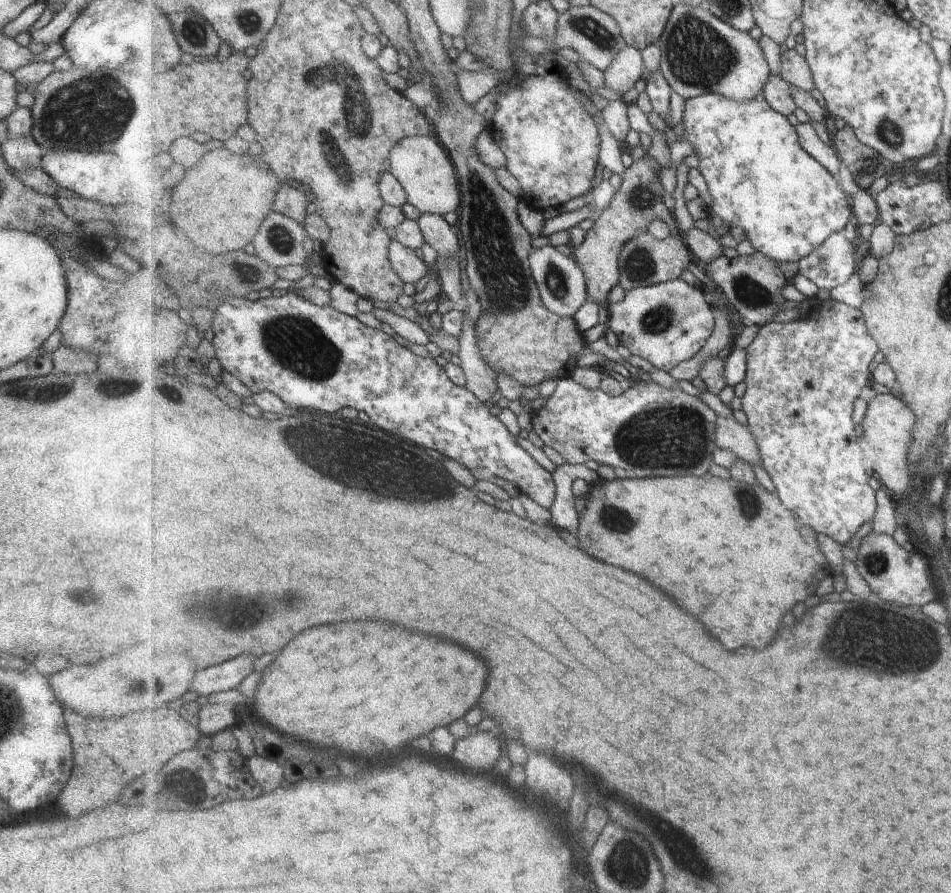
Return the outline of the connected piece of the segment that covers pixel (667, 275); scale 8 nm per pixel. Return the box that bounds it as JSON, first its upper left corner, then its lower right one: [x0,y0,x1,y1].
[620,230,689,291]

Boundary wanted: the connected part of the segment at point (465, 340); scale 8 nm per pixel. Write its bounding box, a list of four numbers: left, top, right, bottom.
[457,308,498,404]

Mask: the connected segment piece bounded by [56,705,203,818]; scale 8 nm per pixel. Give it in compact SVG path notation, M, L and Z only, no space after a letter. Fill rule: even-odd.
M178 705L161 707L157 712L149 709L103 720L85 718L64 707L62 715L72 746L72 769L56 798L59 810L69 818L77 818L87 810L99 808L103 802L113 802L119 790L135 776L143 772L161 772L163 766L169 768L180 752L197 749L203 735L199 728L181 716ZM139 718L149 724L139 726Z

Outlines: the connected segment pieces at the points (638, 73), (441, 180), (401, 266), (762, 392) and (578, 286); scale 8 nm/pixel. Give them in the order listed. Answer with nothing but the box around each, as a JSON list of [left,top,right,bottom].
[[604,47,645,95],[390,136,461,214],[389,238,429,284],[742,299,880,544],[530,245,590,317]]

